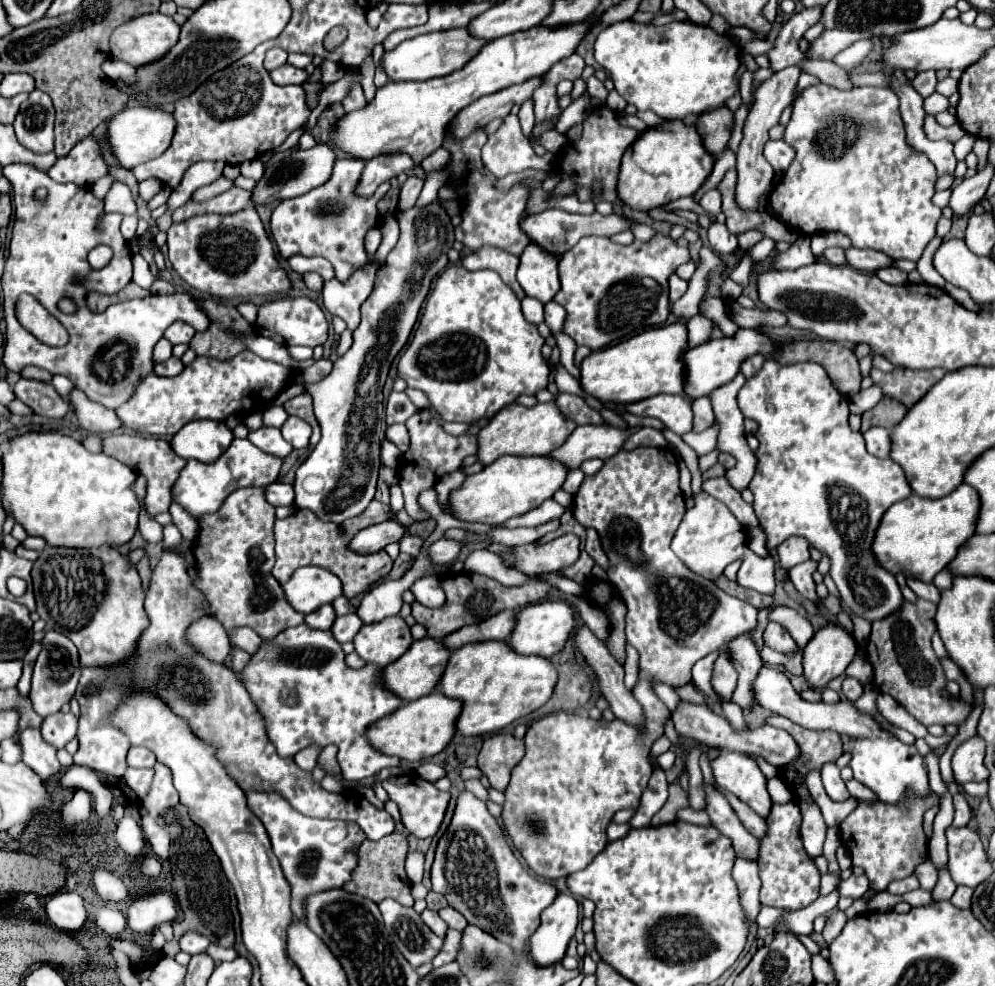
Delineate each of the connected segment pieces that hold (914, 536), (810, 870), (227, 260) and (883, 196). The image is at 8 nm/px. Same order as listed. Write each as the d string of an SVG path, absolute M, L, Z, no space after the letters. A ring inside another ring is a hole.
M966 483L942 499L924 499L912 493L908 499L894 503L880 519L876 541L872 541L872 553L892 575L898 575L900 571L906 577L916 577L928 583L954 559L956 549L974 535L976 515L978 493Z
M794 801L784 805L774 803L766 819L766 835L760 837L760 901L770 907L780 907L786 911L798 911L808 907L820 897L820 871L814 859L804 851L800 839L800 807Z
M252 207L232 215L198 215L172 225L168 229L168 259L192 289L216 299L272 297L292 289L288 273L276 259L272 239Z
M824 83L806 87L804 91L800 91L800 95L792 103L792 117L790 117L790 123L786 125L784 141L788 141L796 149L796 157L794 157L792 165L788 167L788 171L784 173L782 181L772 191L770 203L774 207L774 211L778 213L778 217L788 227L792 227L792 229L796 229L800 233L806 233L806 235L812 235L812 233L818 233L818 231L842 231L844 235L848 235L852 239L854 247L858 247L858 249L876 249L876 251L882 251L886 255L892 255L894 259L918 261L922 257L922 251L926 249L926 245L936 235L936 223L938 223L938 219L942 215L942 209L932 205L932 201L930 201L930 197L934 195L936 169L928 161L926 155L916 153L916 151L912 151L912 147L906 145L904 123L902 123L900 113L898 113L898 95L892 89L886 89L886 87L856 87L852 91L840 91L840 89L824 85Z

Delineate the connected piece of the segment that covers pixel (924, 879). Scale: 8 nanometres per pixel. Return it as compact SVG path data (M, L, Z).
M926 859L926 863L922 863L922 865L918 865L916 871L914 871L914 875L918 877L920 887L926 889L926 891L932 891L936 887L936 883L938 883L938 871L932 865L930 859Z

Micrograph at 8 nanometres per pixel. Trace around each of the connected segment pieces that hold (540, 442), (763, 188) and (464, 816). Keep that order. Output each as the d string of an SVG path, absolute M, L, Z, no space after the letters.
M554 401L538 403L536 407L524 407L518 403L506 405L478 433L478 451L476 451L478 463L490 465L502 455L516 455L516 457L548 455L566 441L566 437L574 431L574 427L576 423L566 419Z
M786 67L778 73L774 73L770 79L766 79L754 93L756 101L752 105L752 111L748 113L746 121L744 121L744 139L740 143L738 149L738 185L736 185L736 201L740 203L742 209L756 209L758 207L758 199L762 195L766 195L772 189L772 177L774 171L770 167L770 163L764 159L762 149L764 143L768 141L768 131L778 123L780 113L792 103L794 95L796 95L796 85L798 85L798 77L800 77L800 67Z
M470 791L458 797L450 827L438 841L432 865L432 891L446 897L448 905L460 911L468 923L492 933L508 943L514 953L526 947L526 941L540 925L540 913L558 895L550 881L536 879L512 853L498 821L488 813L486 803Z

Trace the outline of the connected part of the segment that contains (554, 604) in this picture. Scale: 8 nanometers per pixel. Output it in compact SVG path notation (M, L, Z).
M544 599L542 603L528 605L516 613L516 623L512 629L512 635L506 639L506 643L522 655L544 655L546 659L554 653L562 651L566 639L576 629L576 615L574 609L566 601L550 601Z

